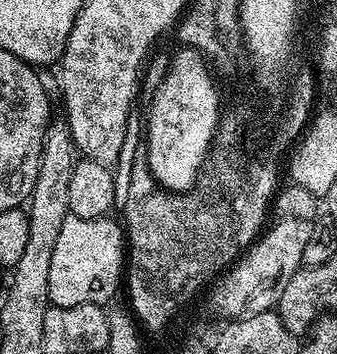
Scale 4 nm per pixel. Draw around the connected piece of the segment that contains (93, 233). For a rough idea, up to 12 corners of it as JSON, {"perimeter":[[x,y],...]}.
{"perimeter":[[64,219],[51,305],[102,305],[124,281],[124,229]]}

